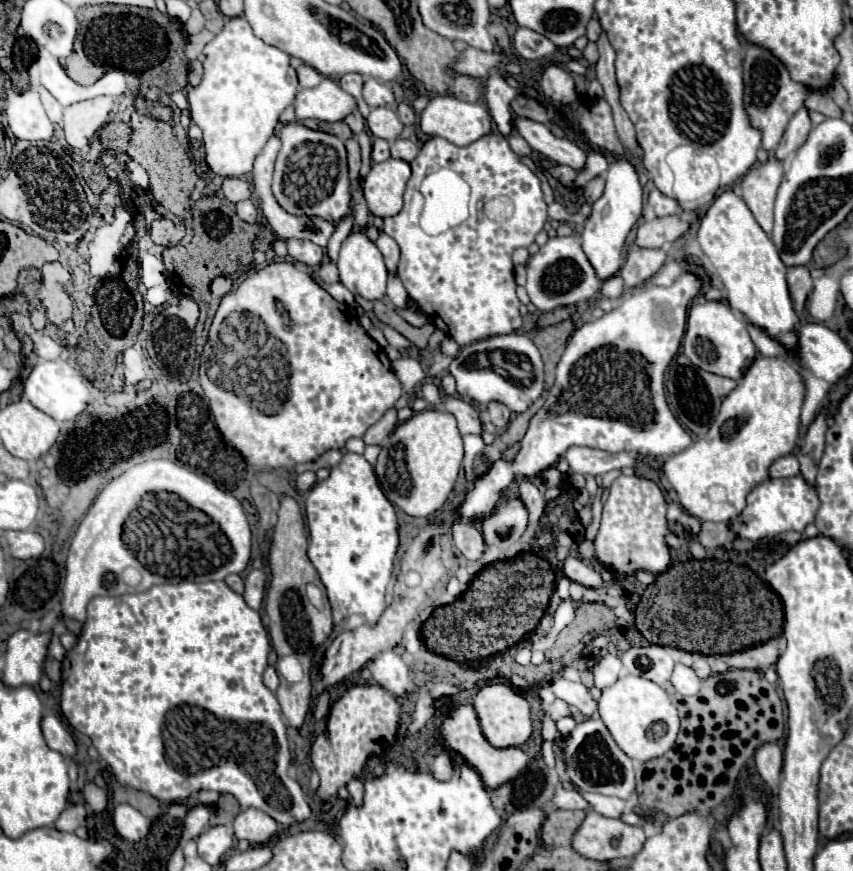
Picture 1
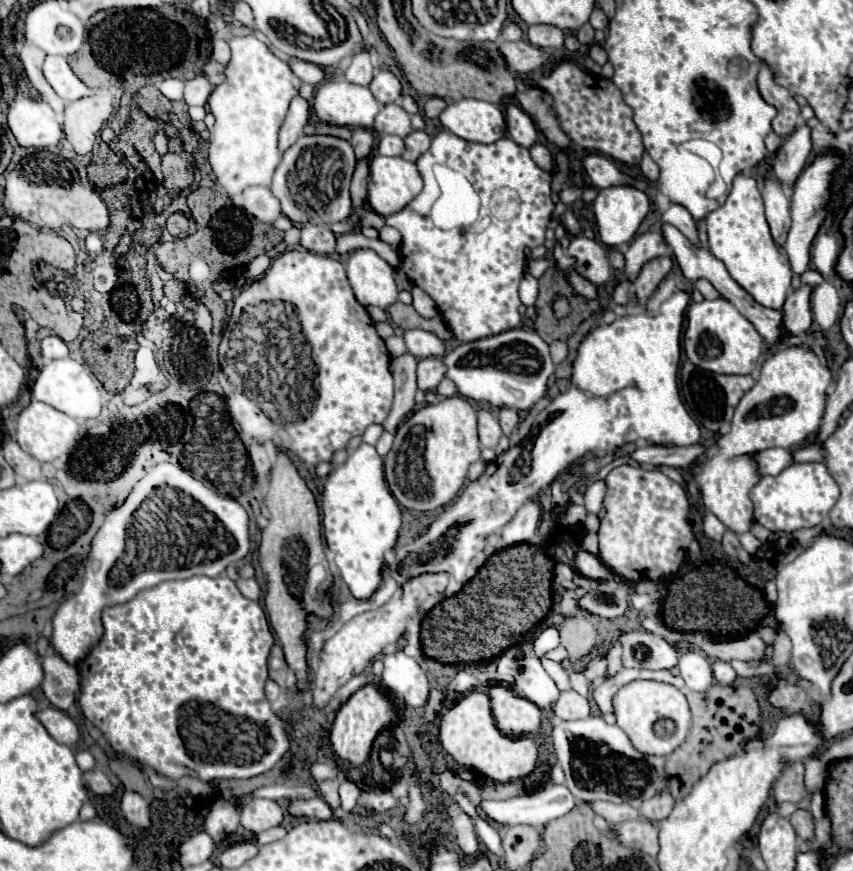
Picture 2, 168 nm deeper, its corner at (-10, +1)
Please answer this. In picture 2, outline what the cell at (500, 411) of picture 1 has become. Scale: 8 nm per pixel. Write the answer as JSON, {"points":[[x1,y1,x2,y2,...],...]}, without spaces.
{"points":[[503,408,503,410,499,412,499,424,501,424,501,428,503,428,503,434,509,436,509,434,515,430,515,426,519,424,519,414,517,414,517,410]]}

